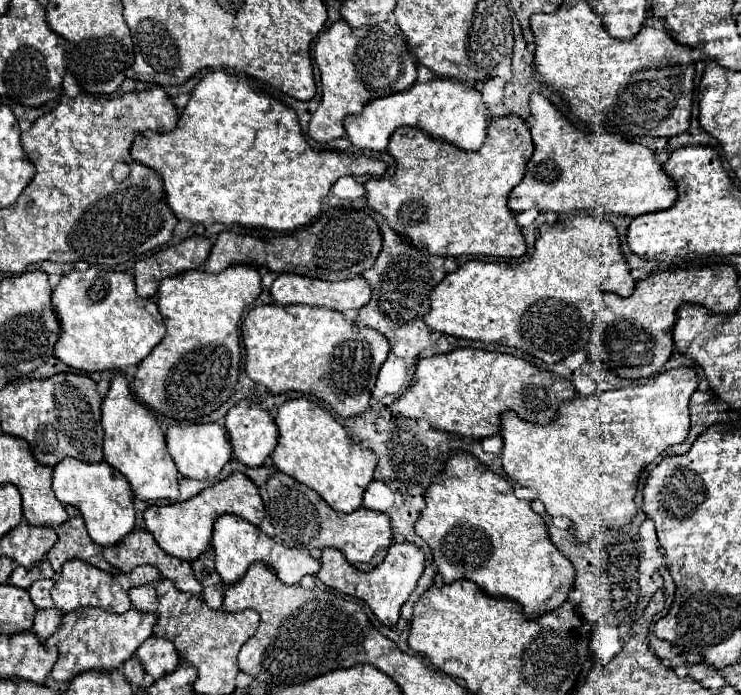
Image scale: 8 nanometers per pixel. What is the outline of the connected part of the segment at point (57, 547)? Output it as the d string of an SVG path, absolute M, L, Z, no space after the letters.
M66 505L66 511L68 511L68 521L64 521L62 525L54 525L58 541L54 543L54 547L46 555L46 559L52 563L54 571L60 573L62 565L70 559L82 559L102 571L116 573L118 569L104 561L102 547L90 539L86 525L84 525L84 519L78 513L78 509Z

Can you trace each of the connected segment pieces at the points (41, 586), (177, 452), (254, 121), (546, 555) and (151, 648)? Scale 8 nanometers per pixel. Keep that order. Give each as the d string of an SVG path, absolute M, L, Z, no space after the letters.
M42 579L42 581L34 581L34 585L30 585L28 593L30 593L30 599L34 601L34 605L38 609L50 609L54 603L50 599L50 591L54 587L54 581L52 579Z
M192 423L192 425L168 427L166 443L178 471L184 477L192 477L192 479L214 479L222 471L222 467L232 459L226 427L220 423L202 423L202 425Z
M226 71L208 73L194 89L188 105L182 109L176 129L170 133L146 131L132 143L132 157L150 169L162 173L166 197L174 215L194 223L222 223L264 227L270 231L294 231L308 225L320 213L320 205L332 185L344 177L382 177L388 165L364 153L316 151L304 139L296 111L287 105L228 75Z
M464 451L450 453L444 471L434 477L424 501L426 507L420 511L414 529L430 545L434 563L438 565L438 573L442 573L444 583L470 579L488 595L518 601L524 607L526 619L536 619L548 611L554 611L566 601L566 595L576 579L572 563L554 547L544 519L532 511L530 501L518 499L512 485L490 471L478 457Z
M154 635L150 637L150 641L142 643L142 649L138 649L136 655L140 657L144 671L152 679L160 679L172 673L180 663L180 655L174 649L174 643L168 639L156 639Z

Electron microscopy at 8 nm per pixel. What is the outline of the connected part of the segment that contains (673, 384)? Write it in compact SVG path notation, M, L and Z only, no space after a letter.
M676 367L660 373L642 385L628 385L616 391L592 393L590 397L576 397L564 401L554 421L546 425L534 425L520 419L514 411L500 415L500 435L504 439L502 469L514 481L538 491L538 499L544 503L548 515L568 517L574 525L578 541L588 541L594 533L604 529L620 529L636 515L636 483L642 469L654 461L670 445L684 443L690 431L690 395L698 389L698 375L692 367Z

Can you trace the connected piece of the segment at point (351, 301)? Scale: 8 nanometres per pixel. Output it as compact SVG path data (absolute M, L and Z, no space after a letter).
M280 273L270 287L270 293L272 299L280 305L316 305L316 307L336 309L336 311L360 309L370 301L370 285L362 277L344 279L344 281L322 281L322 279L296 275L296 273Z

